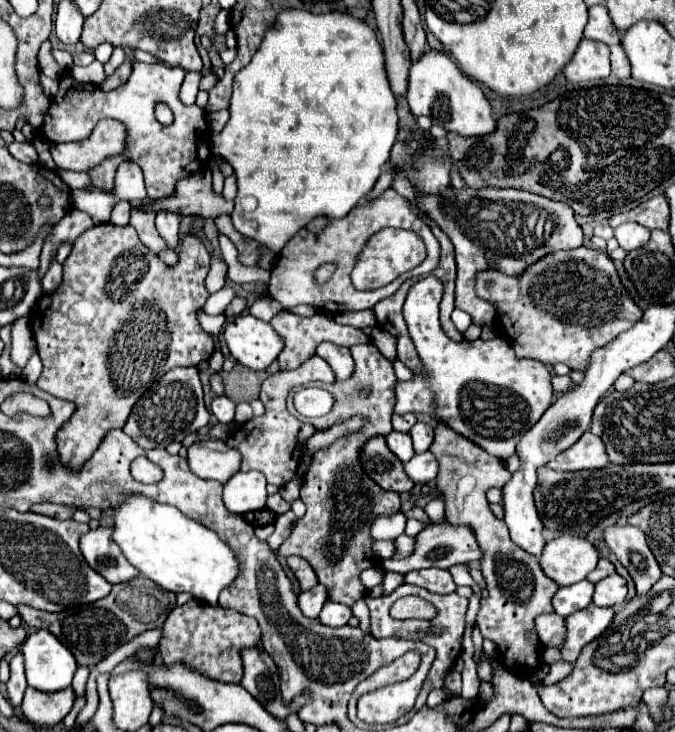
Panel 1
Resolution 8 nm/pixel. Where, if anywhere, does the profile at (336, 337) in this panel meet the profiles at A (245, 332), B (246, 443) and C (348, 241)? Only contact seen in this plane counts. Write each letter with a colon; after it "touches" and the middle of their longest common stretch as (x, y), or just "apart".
A: touches (280, 335)
B: touches (299, 365)
C: touches (326, 312)

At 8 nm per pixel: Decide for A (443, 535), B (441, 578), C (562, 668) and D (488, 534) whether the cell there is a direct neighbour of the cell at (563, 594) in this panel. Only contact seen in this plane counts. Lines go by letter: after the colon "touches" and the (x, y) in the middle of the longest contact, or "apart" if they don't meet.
A: apart
B: apart
C: apart
D: touches (552, 598)

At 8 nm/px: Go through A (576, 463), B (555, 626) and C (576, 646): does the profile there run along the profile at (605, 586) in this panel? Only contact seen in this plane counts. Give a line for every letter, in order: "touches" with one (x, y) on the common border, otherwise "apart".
A: apart
B: apart
C: touches (603, 607)

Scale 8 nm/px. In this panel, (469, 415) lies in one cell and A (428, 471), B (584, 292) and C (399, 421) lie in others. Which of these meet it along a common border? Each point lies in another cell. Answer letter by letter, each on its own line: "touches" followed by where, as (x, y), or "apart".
A: apart
B: touches (522, 357)
C: touches (405, 413)

